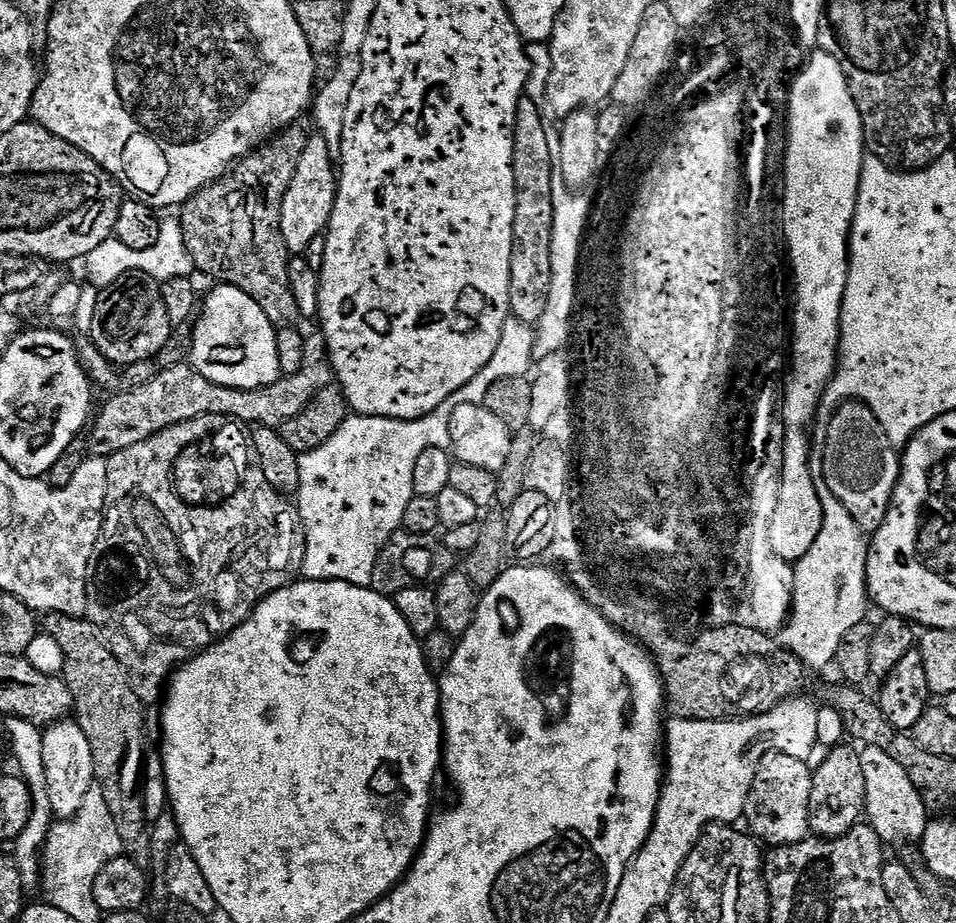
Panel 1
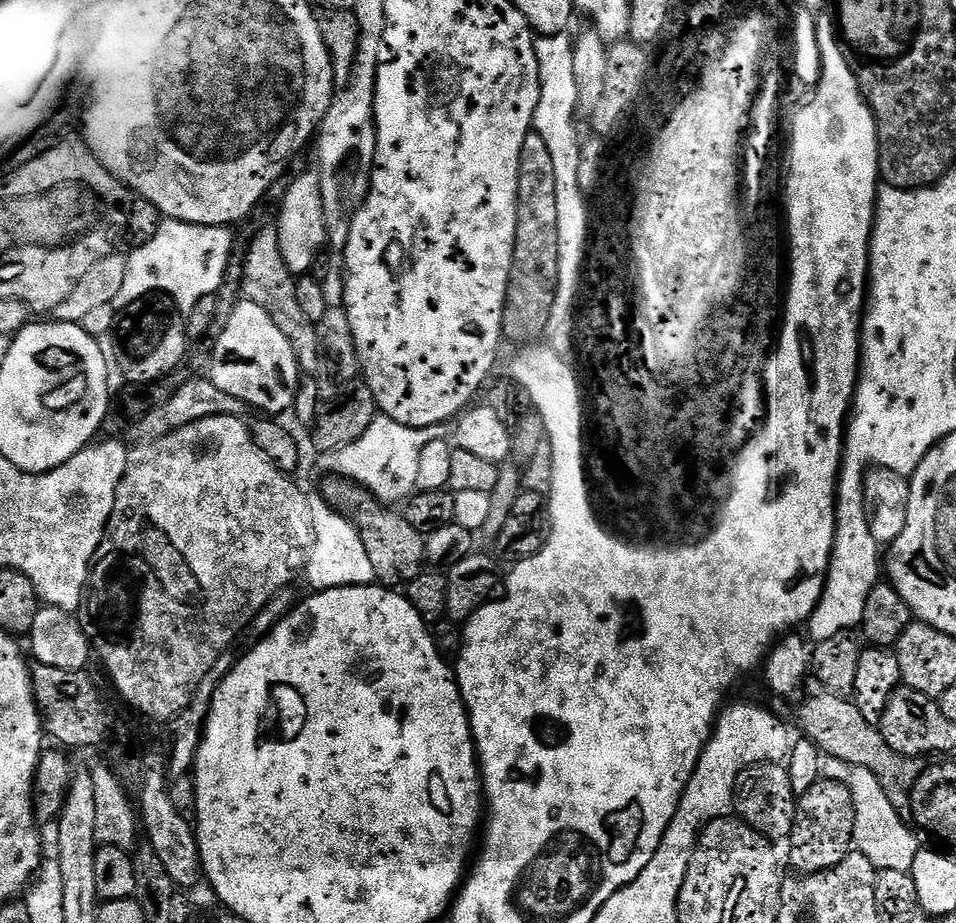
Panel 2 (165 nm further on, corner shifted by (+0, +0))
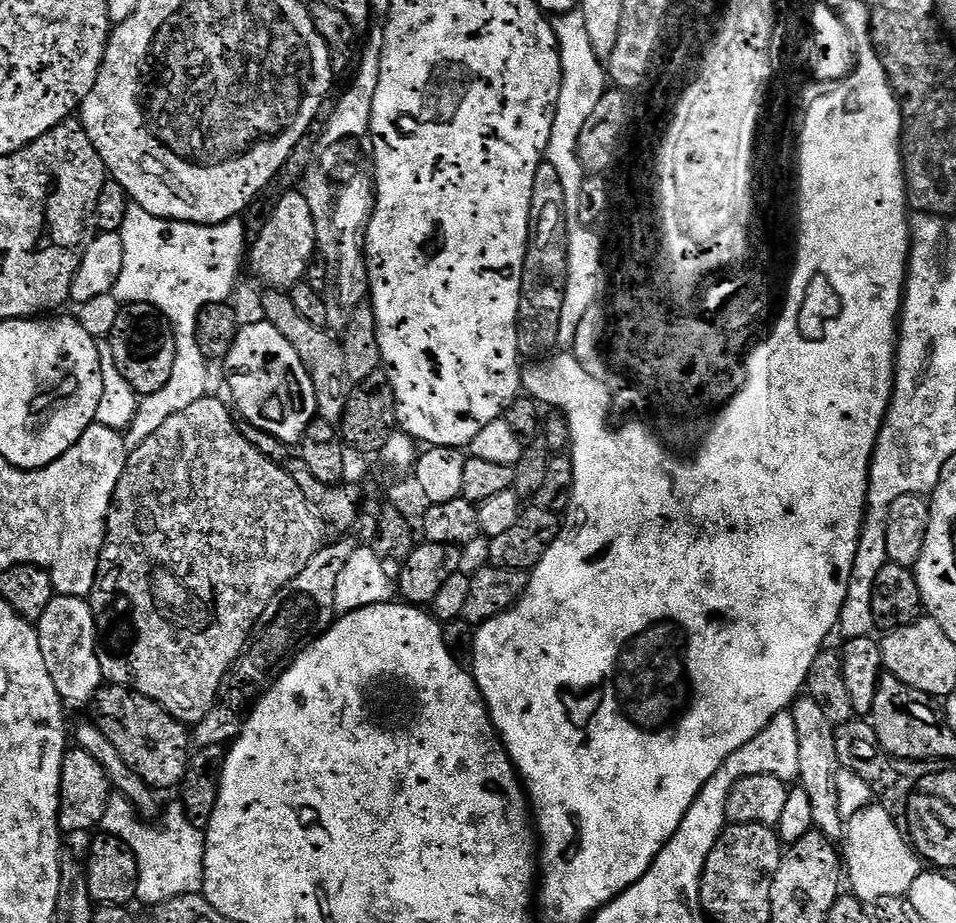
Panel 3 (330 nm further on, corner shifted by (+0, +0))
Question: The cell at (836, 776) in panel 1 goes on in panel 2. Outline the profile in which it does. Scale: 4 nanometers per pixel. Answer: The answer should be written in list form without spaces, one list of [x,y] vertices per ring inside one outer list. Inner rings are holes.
[[[821,779],[804,792],[798,800],[796,824],[792,828],[792,864],[797,873],[825,872],[842,863],[853,851],[854,841],[854,798],[847,784]]]

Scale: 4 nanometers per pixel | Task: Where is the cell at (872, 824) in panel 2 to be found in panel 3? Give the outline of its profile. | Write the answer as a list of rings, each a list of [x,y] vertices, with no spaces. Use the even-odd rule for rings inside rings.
[[[883,806],[864,808],[847,821],[844,846],[842,860],[846,865],[847,883],[848,880],[852,883],[851,895],[868,906],[882,898],[907,896],[910,886],[914,886],[914,878],[918,878],[922,871],[922,861],[916,849]]]

